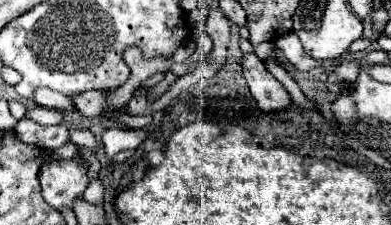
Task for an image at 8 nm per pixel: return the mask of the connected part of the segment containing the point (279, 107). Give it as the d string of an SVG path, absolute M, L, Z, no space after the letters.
M255 54L243 56L243 76L249 84L249 90L253 98L257 100L257 106L263 108L263 112L283 112L289 110L291 98L283 84L261 64L261 60Z

